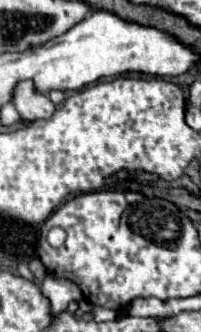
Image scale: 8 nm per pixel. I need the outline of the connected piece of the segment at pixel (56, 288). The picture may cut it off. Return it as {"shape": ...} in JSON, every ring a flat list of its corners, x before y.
{"shape":[[47,275,43,279,41,293,49,299,51,313,53,314,66,311,71,301,78,302,83,299,83,294,77,285,69,280,55,277,55,275]]}

